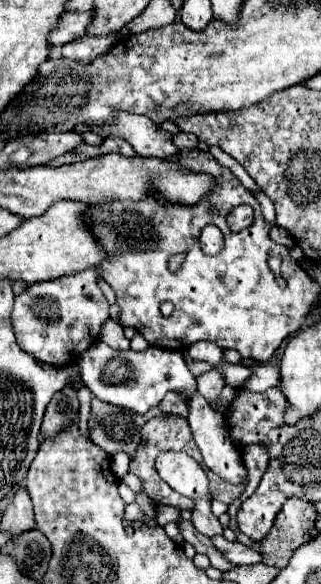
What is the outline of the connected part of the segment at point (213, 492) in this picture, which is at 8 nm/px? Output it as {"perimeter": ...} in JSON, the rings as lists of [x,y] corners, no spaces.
{"perimeter":[[[211,471],[207,473],[207,477],[209,477],[209,495],[211,495],[211,499],[223,501],[225,505],[231,505],[245,489],[245,485],[225,485],[225,481],[215,477]]]}

